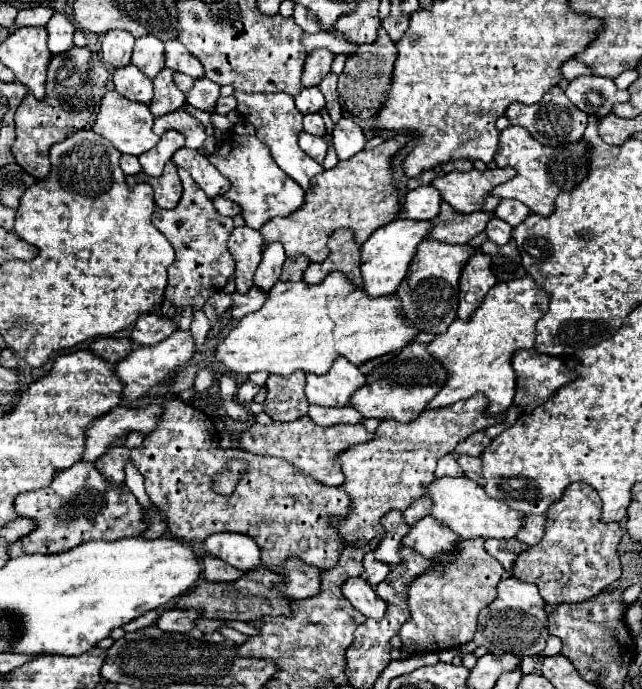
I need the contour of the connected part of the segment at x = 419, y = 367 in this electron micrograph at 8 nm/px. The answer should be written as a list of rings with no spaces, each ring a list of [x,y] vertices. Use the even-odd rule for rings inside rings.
[[[411,342],[411,346],[405,346],[399,356],[377,366],[367,376],[367,384],[353,394],[351,406],[365,418],[395,418],[399,422],[413,422],[417,414],[421,414],[425,406],[435,398],[435,394],[445,386],[447,380],[449,372],[439,364],[437,358],[431,356],[427,344]]]

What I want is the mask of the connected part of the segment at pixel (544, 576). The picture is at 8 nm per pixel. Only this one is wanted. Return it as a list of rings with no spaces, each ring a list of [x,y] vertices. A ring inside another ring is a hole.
[[[575,482],[565,490],[561,502],[555,502],[549,508],[545,538],[517,558],[513,576],[537,584],[539,594],[547,604],[583,602],[621,578],[621,562],[617,556],[619,542],[621,526],[617,522],[605,524],[601,520],[601,498],[597,490],[589,484]]]

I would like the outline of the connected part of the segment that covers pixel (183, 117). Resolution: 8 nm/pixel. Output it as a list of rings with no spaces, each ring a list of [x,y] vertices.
[[[175,110],[173,114],[167,114],[167,116],[161,116],[161,118],[155,118],[155,126],[153,126],[153,132],[155,134],[163,134],[167,130],[177,130],[185,136],[185,146],[187,148],[201,148],[201,144],[205,142],[205,128],[201,126],[199,120],[195,120],[191,114],[187,114],[185,110]]]

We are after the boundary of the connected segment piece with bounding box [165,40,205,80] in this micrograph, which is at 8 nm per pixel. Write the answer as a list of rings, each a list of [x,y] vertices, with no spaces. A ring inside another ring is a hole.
[[[179,40],[175,42],[165,42],[165,66],[175,70],[175,72],[183,72],[191,78],[203,78],[205,70],[201,66],[201,62],[197,62],[197,58],[193,58],[185,46],[181,46]]]

